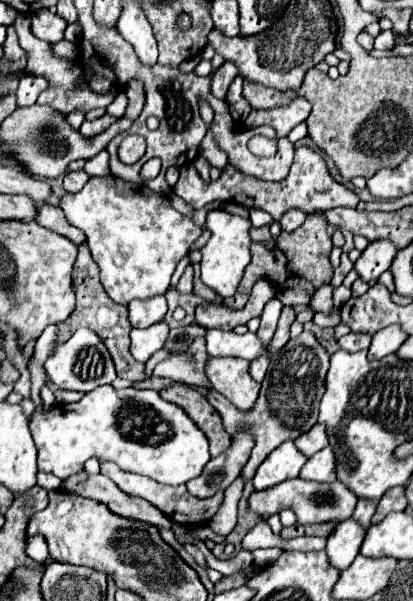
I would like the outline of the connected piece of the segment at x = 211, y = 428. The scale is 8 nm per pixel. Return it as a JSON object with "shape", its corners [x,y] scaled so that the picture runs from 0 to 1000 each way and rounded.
{"shape":[[[429,641],[414,647],[395,647],[390,657],[404,667],[438,674],[453,684],[453,691],[477,704],[477,710],[501,724],[511,740],[511,760],[525,760],[554,747],[559,734],[554,724],[545,724],[535,691],[525,691],[525,684],[501,671],[492,654],[458,647],[453,641]]]}

